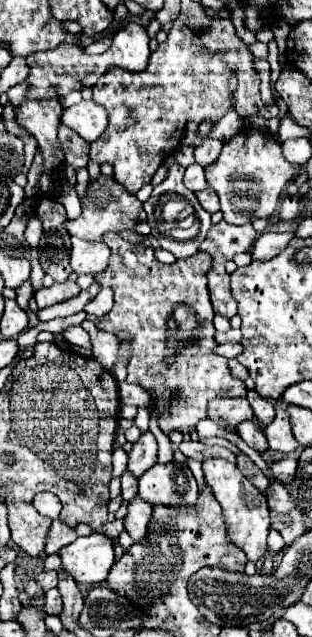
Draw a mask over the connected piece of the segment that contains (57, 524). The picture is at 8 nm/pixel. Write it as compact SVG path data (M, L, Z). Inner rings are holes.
M53 520L53 526L51 526L51 532L49 532L49 538L47 538L45 552L47 554L55 554L63 546L71 544L75 538L77 538L77 534L75 534L73 528L69 528L67 524L63 524L61 520Z

